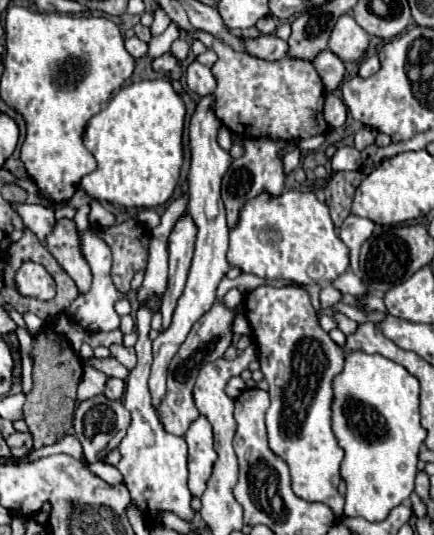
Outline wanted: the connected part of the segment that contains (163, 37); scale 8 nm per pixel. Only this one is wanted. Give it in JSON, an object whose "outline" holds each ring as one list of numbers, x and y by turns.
{"outline":[[172,22,172,24,166,28,166,32,162,32,160,36,154,36,154,38,150,40,148,56,150,56,150,58,158,58,158,56,162,56,164,52,170,52,170,46,172,46,172,42,174,42,178,36,180,36,180,30,178,30,178,26]]}

